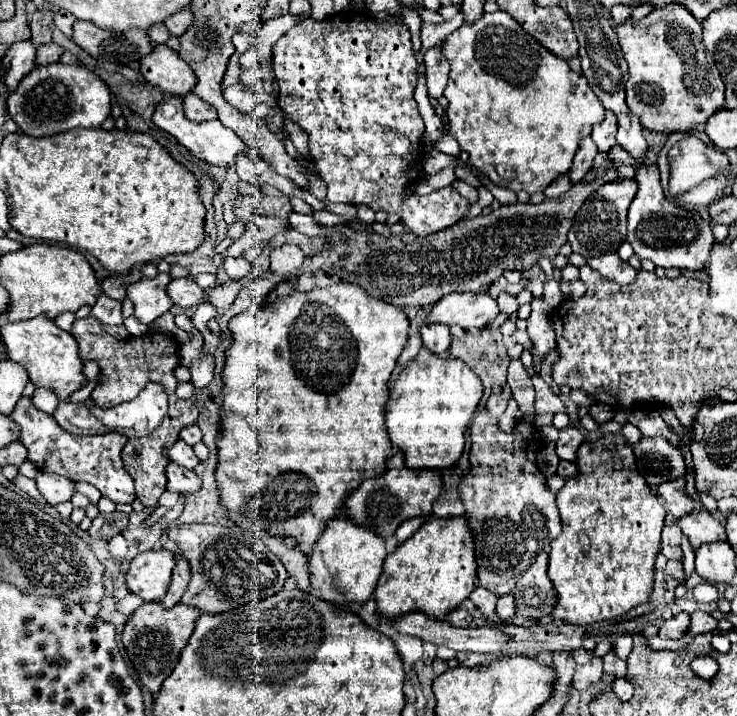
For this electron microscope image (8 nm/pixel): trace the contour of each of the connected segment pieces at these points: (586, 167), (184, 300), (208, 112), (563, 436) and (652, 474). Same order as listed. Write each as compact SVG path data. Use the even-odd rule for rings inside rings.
M584 137L578 151L576 151L574 163L572 163L570 171L568 171L568 177L570 177L572 183L580 183L584 179L584 175L590 171L590 165L592 165L596 153L598 153L598 149L596 149L594 141L590 137Z
M184 277L184 279L172 279L166 287L168 297L176 307L188 309L204 301L204 291L198 287L194 277Z
M188 93L184 97L184 113L190 121L196 121L196 123L202 123L202 121L212 121L216 119L216 111L210 103L202 101L200 97L196 97L194 93Z
M576 427L560 429L560 439L556 441L556 455L566 461L576 461L576 451L584 441L586 441L586 437L580 429L576 429Z
M646 437L632 447L636 467L650 487L678 479L686 475L686 465L680 449L676 449L666 437Z

